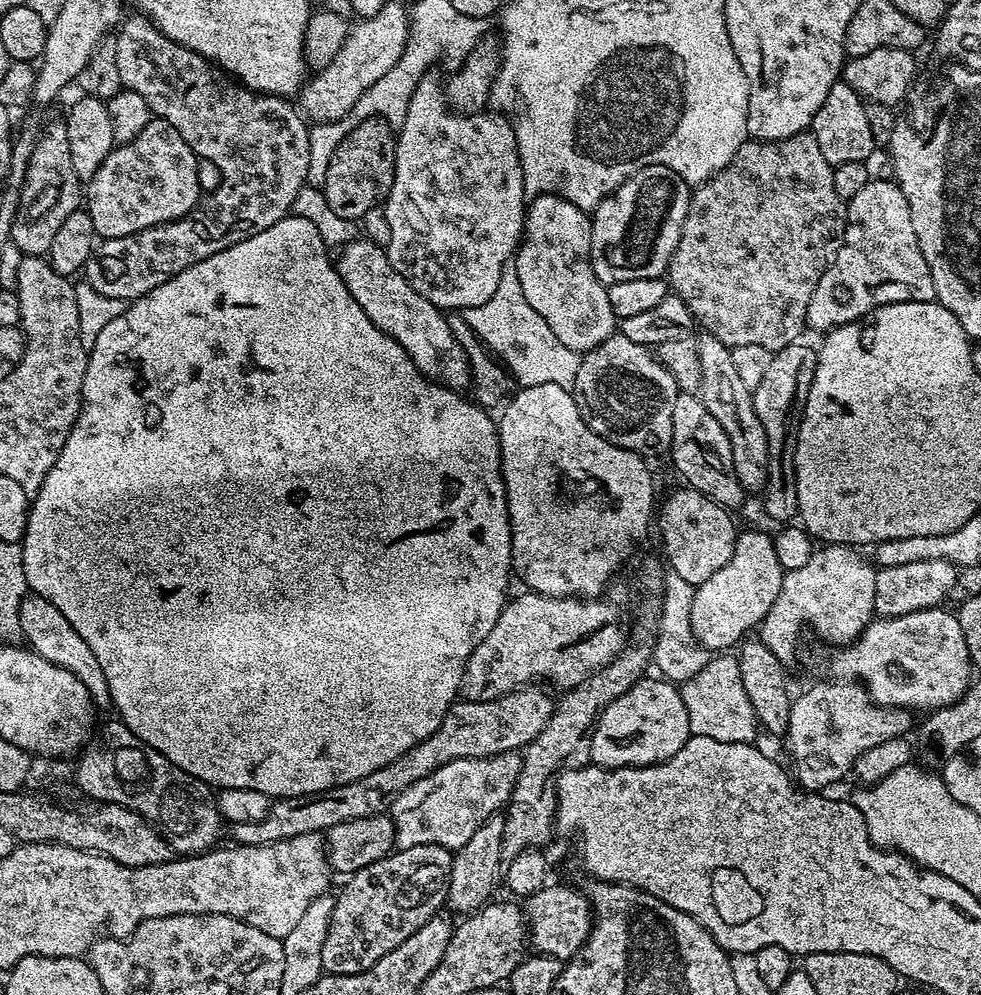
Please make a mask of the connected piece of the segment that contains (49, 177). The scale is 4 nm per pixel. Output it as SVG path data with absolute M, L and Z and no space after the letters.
M58 118L36 137L36 145L26 166L26 178L20 187L20 201L16 220L12 223L10 243L18 246L18 250L25 256L47 257L62 222L77 212L81 204L82 182L78 174L74 174L74 161L70 158L70 137L66 135L64 120Z

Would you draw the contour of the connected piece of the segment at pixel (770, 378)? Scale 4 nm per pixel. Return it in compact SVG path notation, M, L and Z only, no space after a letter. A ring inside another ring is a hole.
M797 342L773 352L770 367L762 382L752 389L754 410L762 421L762 430L766 430L768 443L768 481L762 493L764 512L772 520L784 520L780 522L792 522L798 516L794 417L799 418L804 412L806 394L810 390L810 382L814 382L817 353L815 347L804 343Z

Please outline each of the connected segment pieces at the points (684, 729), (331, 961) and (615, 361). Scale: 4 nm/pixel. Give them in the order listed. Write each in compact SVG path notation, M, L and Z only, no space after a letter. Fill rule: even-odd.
M645 678L639 680L622 698L614 698L606 710L596 719L592 729L591 763L598 768L645 768L648 764L661 764L669 760L691 738L690 714L686 714L686 702L682 702L682 694L675 683L663 678Z
M419 844L393 851L392 855L351 873L345 879L348 881L344 889L335 895L336 905L330 918L330 930L326 930L326 942L322 942L322 966L325 973L329 976L362 974L362 970L370 970L378 958L390 954L390 950L398 950L398 946L402 946L402 942L406 942L414 930L426 926L426 922L430 922L445 907L452 858L453 853L442 846Z
M613 334L606 338L606 342L594 346L594 350L581 355L578 374L570 391L576 399L576 405L586 426L590 426L594 434L606 438L606 442L645 458L660 456L663 452L665 455L671 449L674 434L674 402L678 389L674 382L674 374L670 374L656 359L653 349L638 342L630 342L630 338L625 336Z

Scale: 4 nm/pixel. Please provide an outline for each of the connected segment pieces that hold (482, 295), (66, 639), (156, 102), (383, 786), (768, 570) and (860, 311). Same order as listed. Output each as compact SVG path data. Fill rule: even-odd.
M425 78L416 84L412 97L406 110L406 122L398 130L396 138L396 173L394 182L390 186L390 194L384 201L383 210L386 220L390 224L390 242L386 247L388 261L402 278L422 298L426 298L434 307L441 310L463 310L482 306L498 290L498 282L502 278L504 269L509 267L510 261L515 257L517 248L520 247L520 237L524 234L524 213L526 211L526 193L524 191L524 179L522 178L522 166L516 149L516 139L512 129L512 121L506 116L501 116L495 110L483 110L472 115L461 115L448 106L445 99L445 89L441 81Z
M35 594L25 596L20 607L20 630L23 639L28 639L25 640L27 647L42 658L54 662L54 666L62 666L62 670L70 670L70 674L74 674L74 678L78 678L78 682L86 686L97 709L104 707L107 709L111 705L112 699L106 686L106 674L102 674L102 666L98 666L98 658L94 658L94 650L90 650L82 634L78 634L78 630L74 630L74 626L70 626L70 622L62 618L62 610L58 610L54 602Z
M132 14L127 20L128 17L119 25L114 36L118 74L122 77L123 87L134 94L142 94L153 117L170 122L170 126L182 134L199 159L214 162L220 171L220 185L212 192L201 195L200 203L182 218L138 230L122 238L99 241L96 251L83 266L83 279L98 290L98 294L106 294L106 298L131 302L150 294L150 290L162 286L162 282L170 282L170 278L182 274L182 270L191 264L202 262L210 258L210 254L218 254L218 250L226 250L254 234L262 234L262 230L289 215L294 198L298 198L308 184L310 124L295 107L292 109L288 105L291 103L285 97L257 94L245 88L233 77L218 70L213 61L166 38L166 34L159 32L147 16Z
M543 687L516 688L510 694L499 696L490 702L461 699L448 707L447 714L434 734L415 744L406 754L394 758L394 762L382 766L382 770L374 770L374 774L366 774L366 778L358 778L358 782L350 782L346 786L315 792L313 796L273 799L266 818L258 818L258 822L238 822L231 825L233 841L246 846L266 846L270 842L298 838L298 834L324 834L329 828L338 826L338 822L387 813L402 790L418 782L418 778L434 774L434 770L446 766L446 762L454 762L458 758L486 758L503 752L520 752L530 742L534 742L534 738L542 734L542 726L550 722L554 700L540 688Z
M741 531L736 538L736 545L734 546L734 554L730 554L730 562L726 562L726 566L722 566L722 570L717 570L711 578L706 578L706 582L695 585L696 594L694 596L694 604L691 609L691 626L693 628L694 638L700 645L708 649L709 653L720 654L725 650L732 650L737 647L749 635L751 630L759 629L761 622L766 618L766 614L770 614L770 606L774 606L774 598L778 598L778 590L782 590L782 578L784 577L784 567L778 562L778 554L774 551L774 542L769 533L764 532L744 532Z
M869 179L868 184L862 186L862 190L858 190L858 194L854 194L852 200L847 201L848 225L844 228L844 239L840 241L840 248L836 252L836 257L828 263L828 268L822 274L822 278L818 278L818 286L814 286L814 294L810 294L807 327L811 331L813 328L814 331L820 332L819 334L827 334L832 329L854 322L860 319L861 316L870 314L874 309L881 308L887 304L897 304L898 302L930 302L931 300L936 300L934 278L930 278L930 266L926 266L926 258L922 258L922 250L918 246L918 238L914 234L914 222L910 222L910 206L906 202L899 184L893 182L891 179L888 180Z

